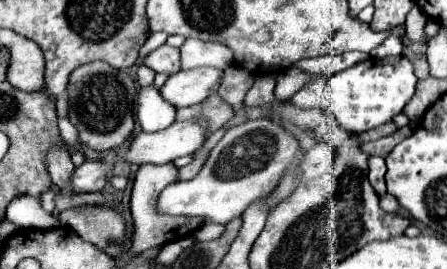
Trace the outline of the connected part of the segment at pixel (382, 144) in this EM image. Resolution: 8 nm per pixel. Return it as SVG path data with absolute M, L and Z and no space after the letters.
M405 126L405 128L399 128L395 134L391 134L391 136L385 136L385 138L379 138L379 140L375 140L375 142L367 142L365 146L363 146L363 150L365 152L369 152L369 154L375 154L375 156L381 156L381 158L387 158L389 154L391 154L391 150L401 142L401 140L405 140L405 138L409 138L411 134L413 134L413 126Z

